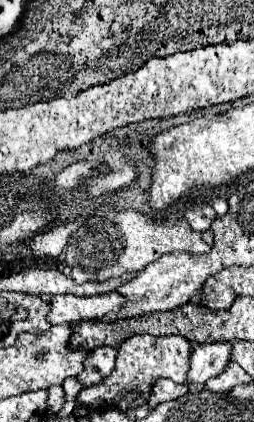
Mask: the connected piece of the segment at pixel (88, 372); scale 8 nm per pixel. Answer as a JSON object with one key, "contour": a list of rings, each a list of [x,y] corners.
{"contour":[[[97,347],[89,351],[87,361],[83,363],[83,373],[77,377],[83,387],[99,385],[115,367],[115,357],[117,349],[115,347]]]}

